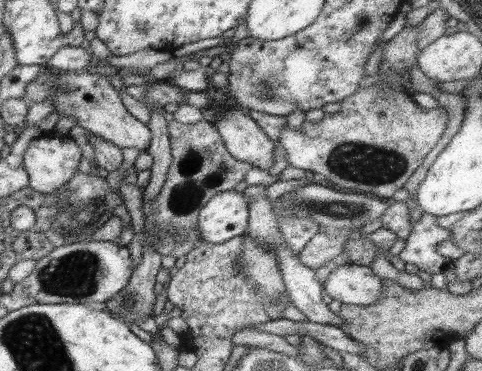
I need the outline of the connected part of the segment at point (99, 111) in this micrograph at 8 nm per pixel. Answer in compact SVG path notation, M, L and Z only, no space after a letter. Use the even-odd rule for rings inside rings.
M52 68L52 72L38 74L26 86L24 100L30 106L48 96L54 96L56 98L54 112L62 112L64 116L74 116L78 128L84 128L88 134L100 136L116 144L118 148L136 148L138 152L144 152L152 140L152 132L124 110L116 92L118 90L110 86L108 78L102 76L102 72L58 72Z

